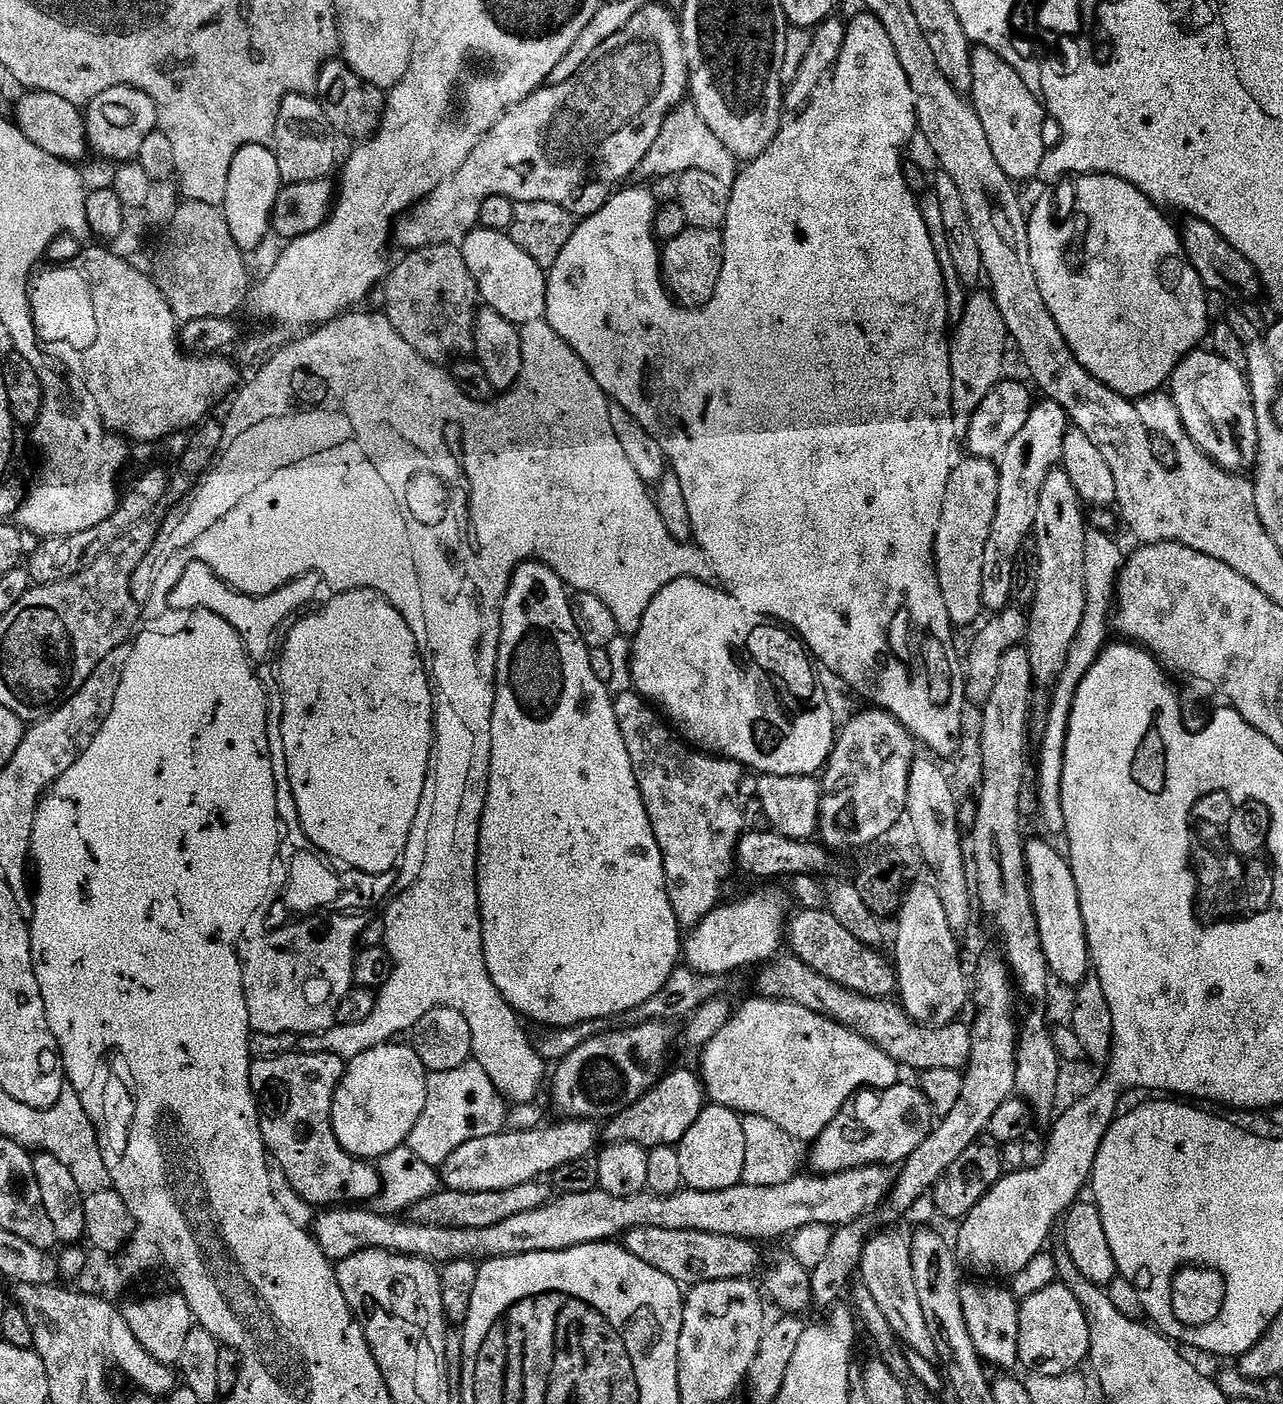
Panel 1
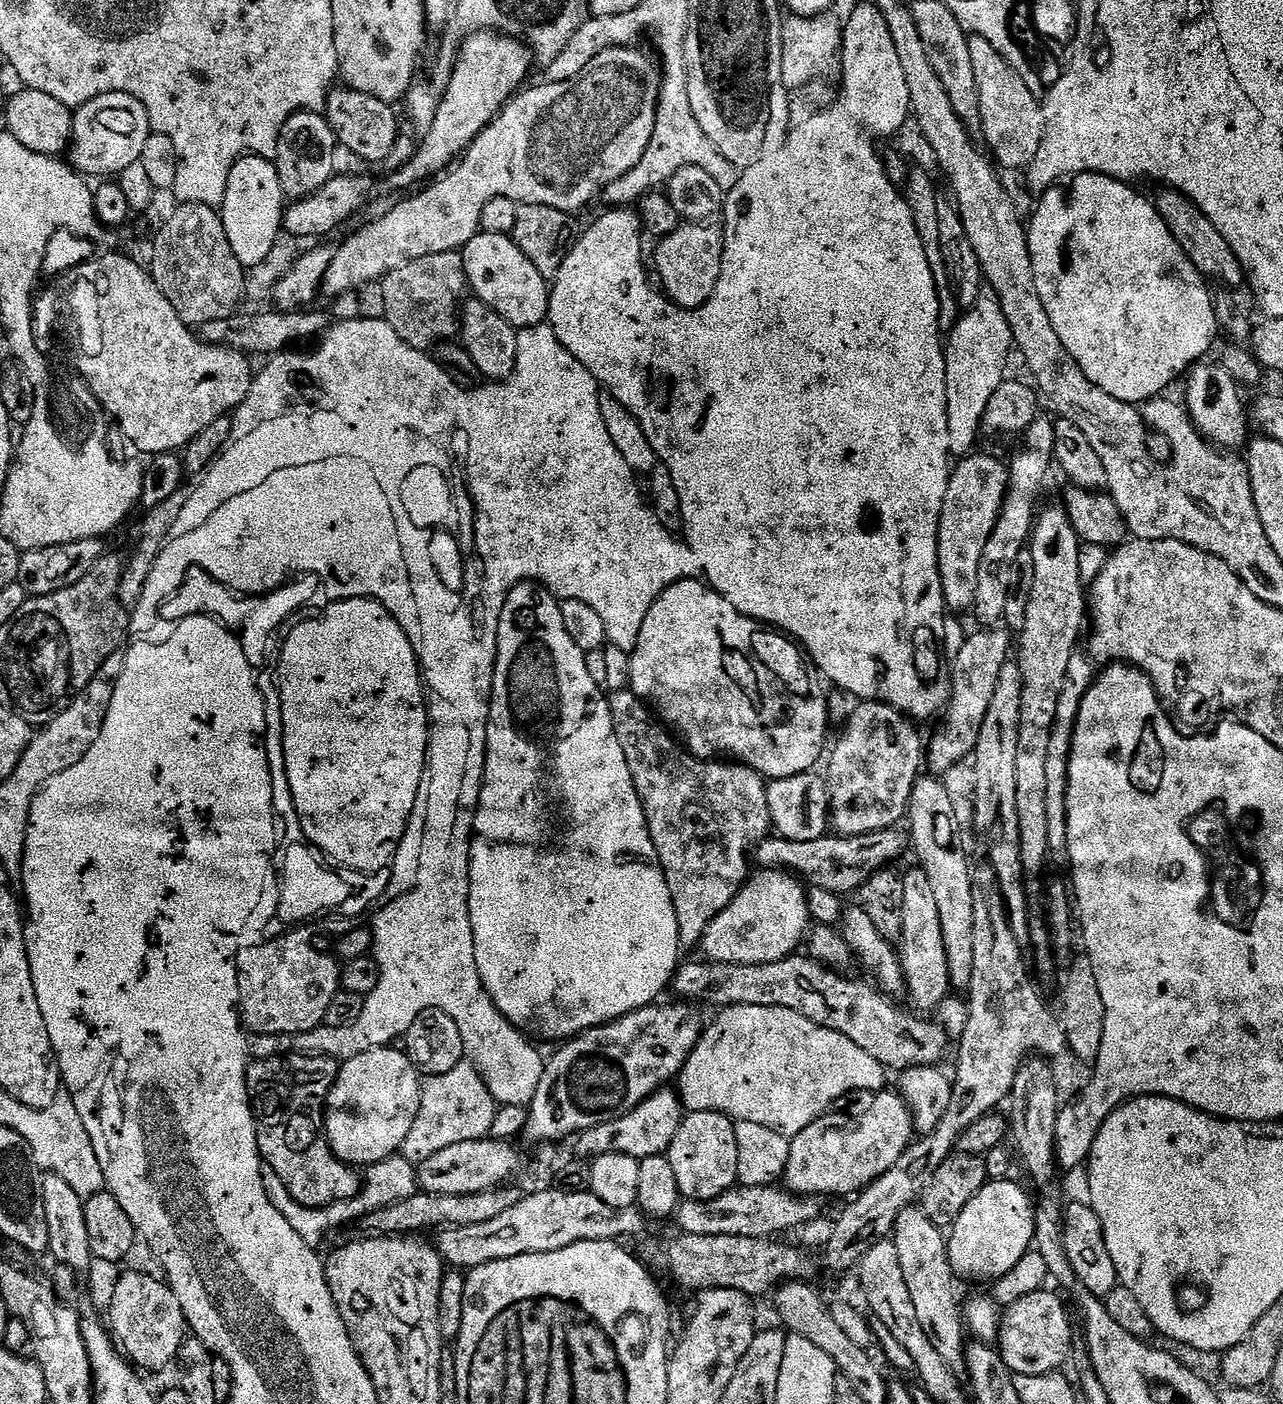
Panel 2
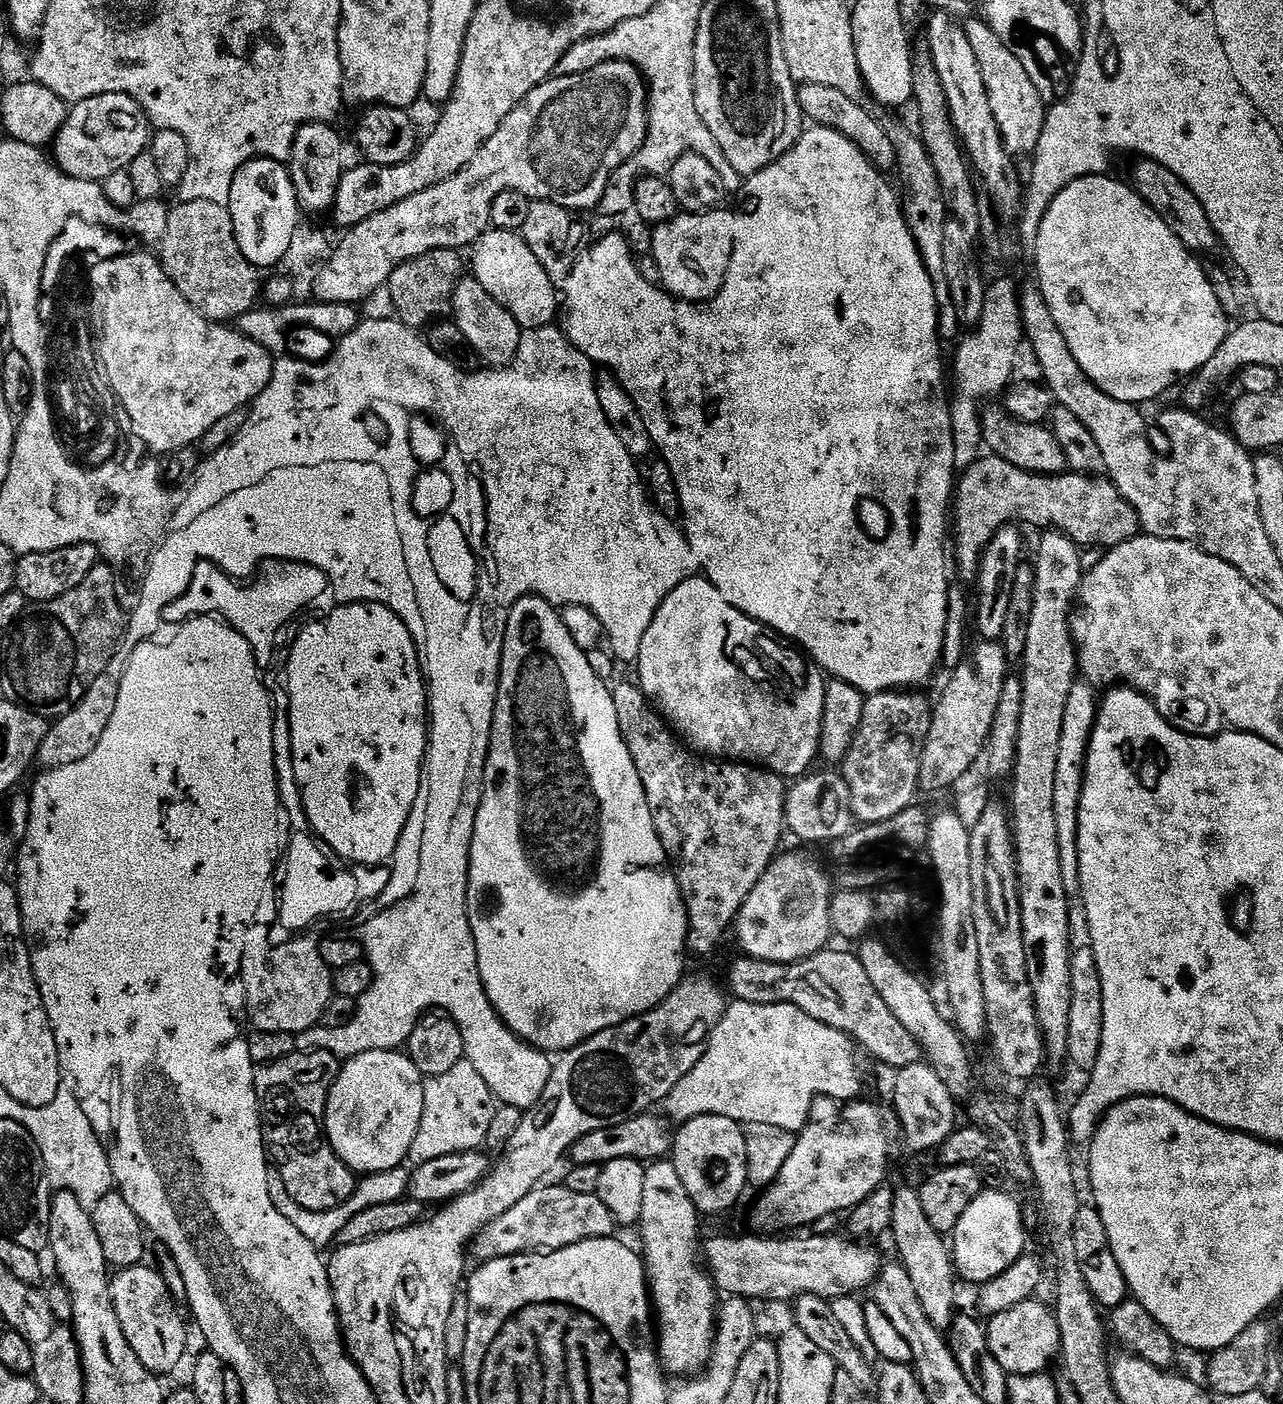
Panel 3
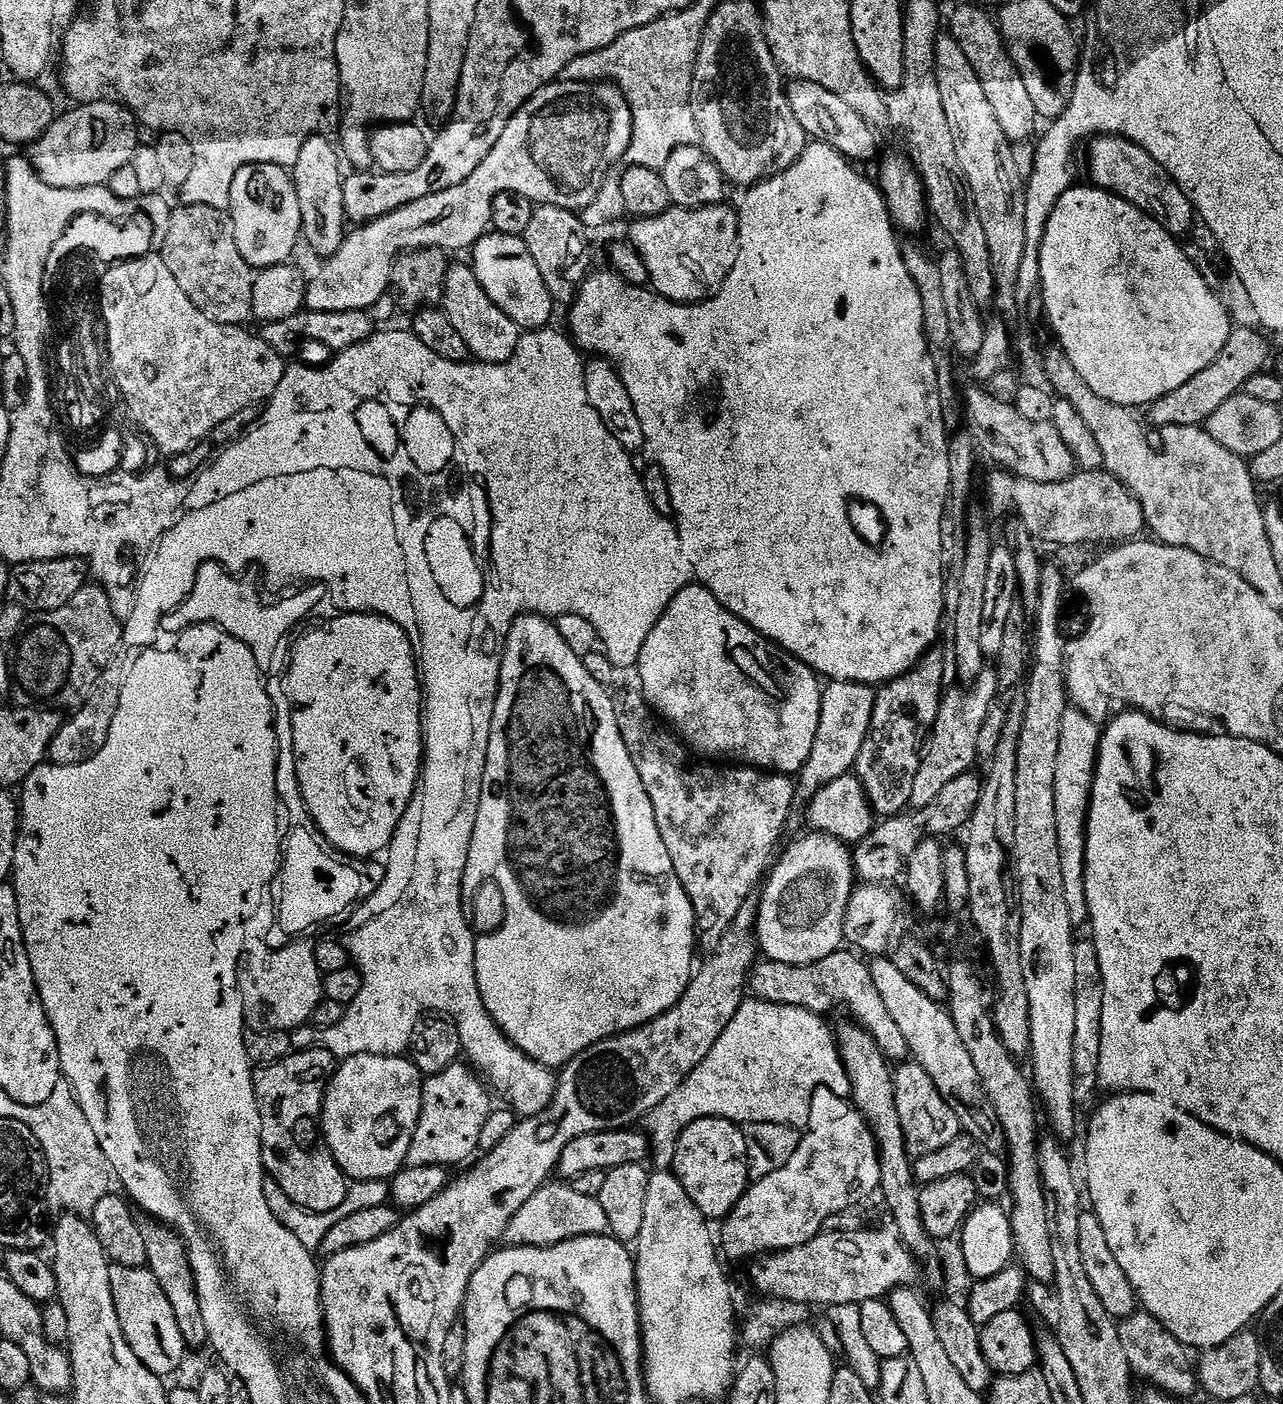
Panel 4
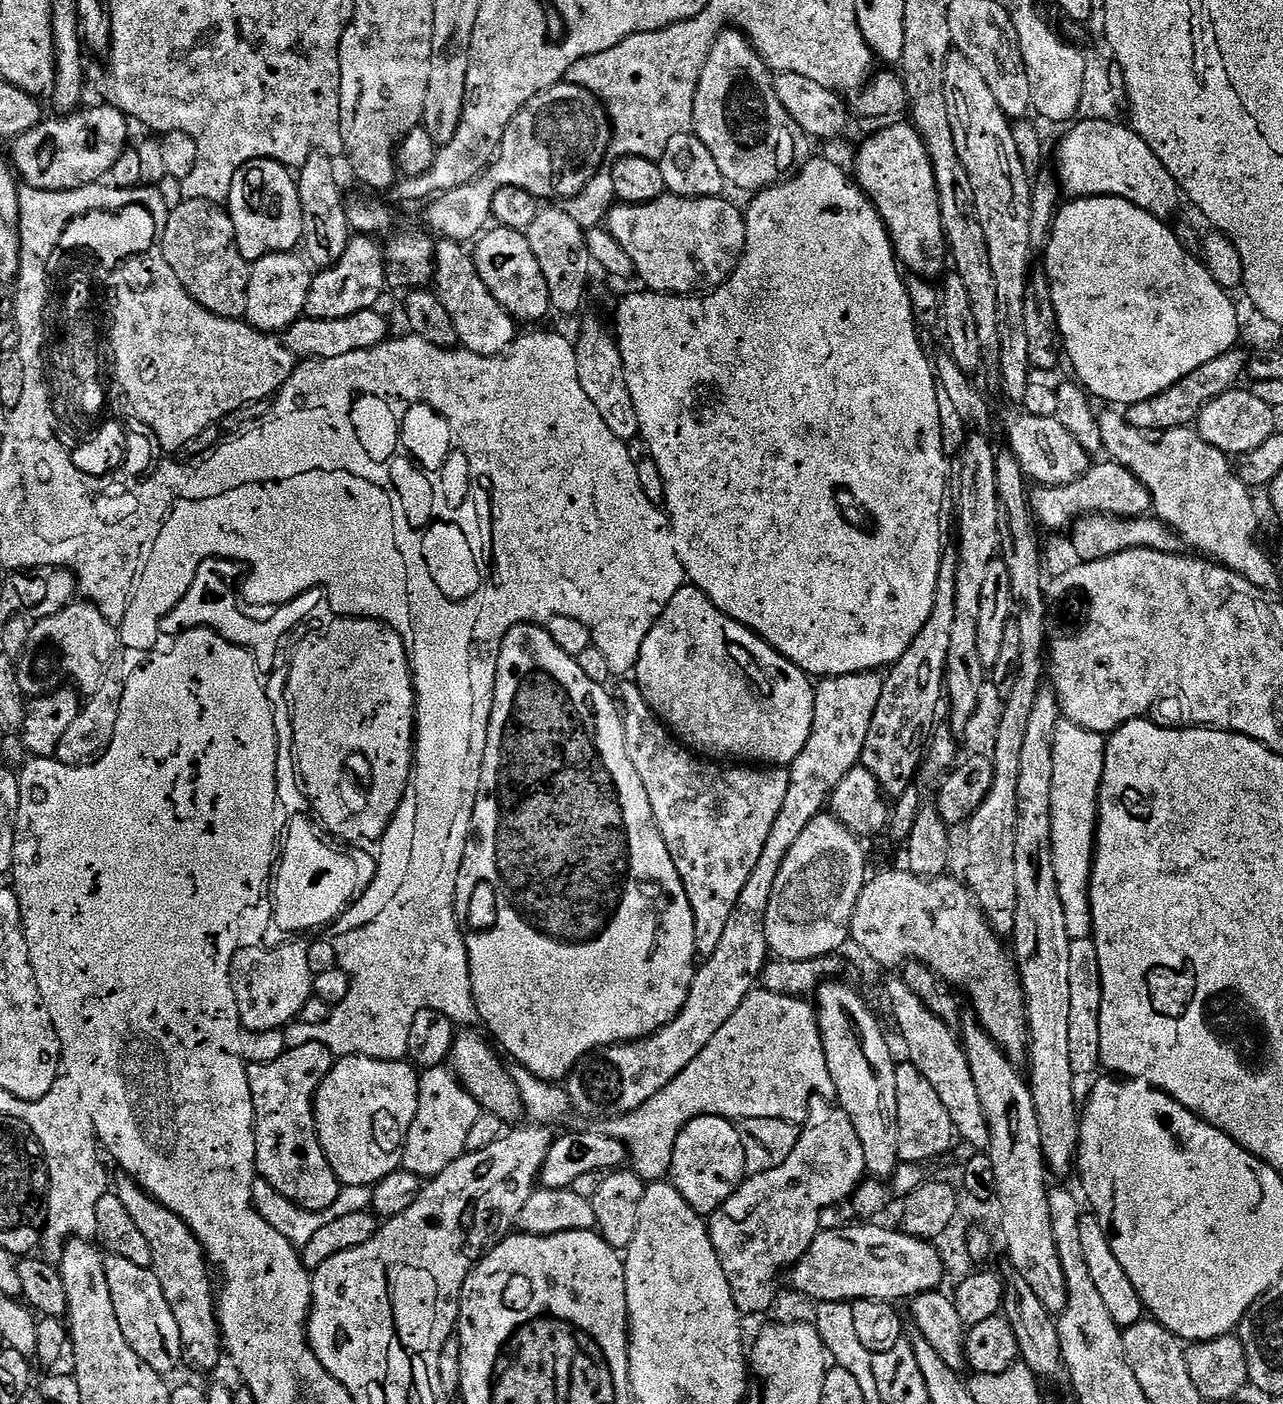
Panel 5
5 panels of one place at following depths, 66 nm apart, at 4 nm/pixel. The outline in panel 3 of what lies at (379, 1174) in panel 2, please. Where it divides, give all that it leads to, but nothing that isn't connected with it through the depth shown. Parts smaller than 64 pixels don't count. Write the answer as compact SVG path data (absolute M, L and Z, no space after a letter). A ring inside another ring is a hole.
M401 1166L394 1168L389 1172L375 1173L371 1178L365 1179L362 1186L357 1187L356 1193L346 1202L342 1202L342 1206L334 1206L334 1210L326 1210L325 1212L311 1212L302 1206L298 1206L298 1202L294 1202L294 1198L290 1198L290 1194L286 1190L286 1186L282 1182L282 1178L275 1171L269 1171L268 1185L270 1186L270 1202L274 1202L274 1206L278 1206L278 1210L287 1218L294 1226L298 1226L298 1230L304 1237L321 1250L327 1249L326 1246L335 1241L336 1235L342 1230L342 1226L346 1226L346 1222L350 1222L350 1218L354 1218L354 1214L362 1214L362 1210L366 1210L370 1206L374 1206L378 1201L381 1204L386 1202L398 1202L405 1199L408 1190L408 1178L410 1172L407 1167Z

